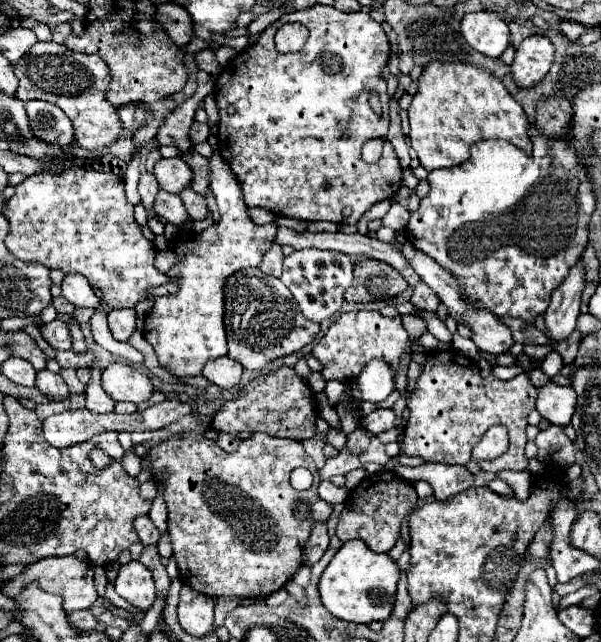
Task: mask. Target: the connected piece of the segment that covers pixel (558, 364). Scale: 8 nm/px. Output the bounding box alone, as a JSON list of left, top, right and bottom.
[538,351,562,377]

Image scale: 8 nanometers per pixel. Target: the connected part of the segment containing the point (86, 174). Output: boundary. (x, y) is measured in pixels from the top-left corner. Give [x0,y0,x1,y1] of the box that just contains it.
[2,167,170,309]

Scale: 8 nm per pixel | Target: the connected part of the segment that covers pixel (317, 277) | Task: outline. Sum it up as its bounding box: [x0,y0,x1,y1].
[282,249,352,321]

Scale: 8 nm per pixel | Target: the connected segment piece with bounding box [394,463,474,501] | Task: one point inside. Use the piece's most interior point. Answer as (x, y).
(447, 480)

